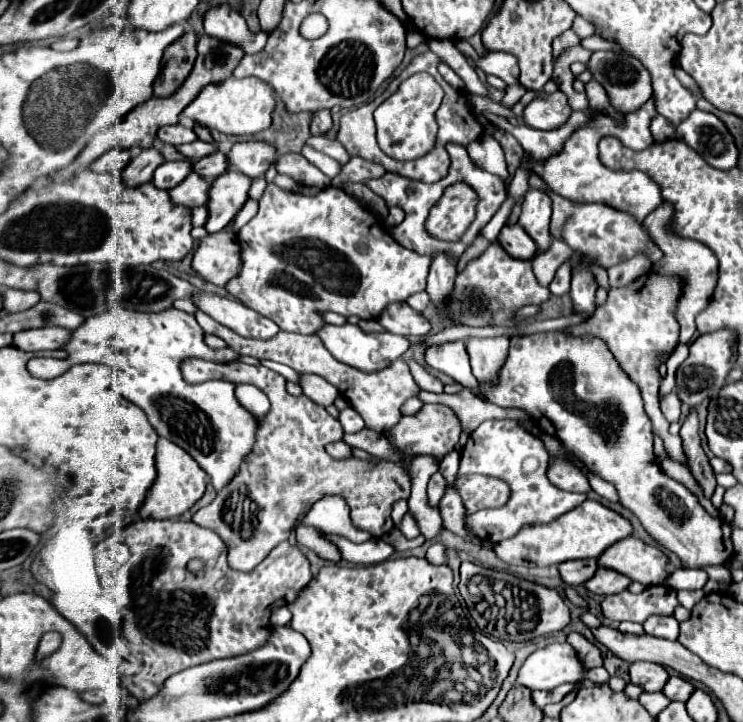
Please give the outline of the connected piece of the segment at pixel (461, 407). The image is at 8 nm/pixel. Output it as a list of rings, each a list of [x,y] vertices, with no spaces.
[[[464,389],[448,395],[448,393],[426,393],[422,391],[418,395],[424,403],[444,403],[448,407],[452,407],[456,411],[456,415],[462,421],[462,427],[468,427],[468,433],[474,431],[474,427],[478,427],[482,421],[486,419],[524,419],[528,423],[532,423],[532,417],[526,415],[520,409],[502,409],[496,405],[488,405],[482,403],[480,397],[474,397],[474,393],[470,393],[470,389]]]

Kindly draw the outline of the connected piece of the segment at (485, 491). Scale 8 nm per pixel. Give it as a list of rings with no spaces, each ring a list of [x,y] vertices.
[[[458,475],[454,481],[454,489],[462,497],[466,517],[480,509],[502,507],[510,497],[510,487],[504,481],[486,475]]]

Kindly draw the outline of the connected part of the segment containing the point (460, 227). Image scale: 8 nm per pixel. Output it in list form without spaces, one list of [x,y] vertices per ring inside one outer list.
[[[466,183],[448,187],[434,209],[430,209],[426,231],[442,241],[458,241],[474,221],[476,203],[478,196]]]

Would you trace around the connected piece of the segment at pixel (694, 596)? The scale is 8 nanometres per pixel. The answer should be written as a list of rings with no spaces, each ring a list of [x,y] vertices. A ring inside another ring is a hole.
[[[676,591],[678,593],[678,601],[680,601],[680,605],[684,605],[686,609],[692,609],[702,597],[704,597],[704,593],[702,591]]]

